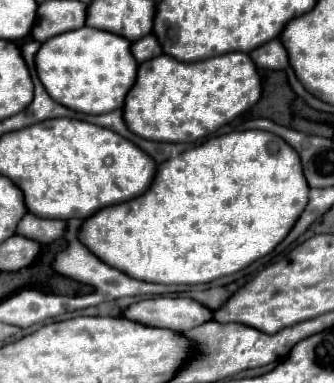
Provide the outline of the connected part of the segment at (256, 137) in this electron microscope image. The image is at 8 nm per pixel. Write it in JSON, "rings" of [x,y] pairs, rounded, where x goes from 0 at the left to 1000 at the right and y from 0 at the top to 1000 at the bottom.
{"rings":[[[704,342],[638,358],[470,431],[446,493],[410,520],[308,540],[243,582],[237,629],[326,697],[452,739],[590,744],[734,702],[817,655],[871,603],[925,525],[925,483],[901,457],[889,399],[799,342]]]}

